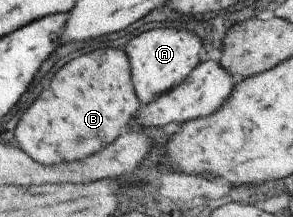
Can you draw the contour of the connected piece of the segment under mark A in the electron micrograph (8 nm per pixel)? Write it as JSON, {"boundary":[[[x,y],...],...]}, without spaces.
{"boundary":[[[157,27],[135,37],[129,43],[127,51],[129,55],[133,55],[134,82],[143,103],[150,104],[163,94],[168,94],[176,87],[183,86],[195,73],[197,66],[203,62],[204,47],[203,37],[199,37],[197,33],[189,29]]]}

